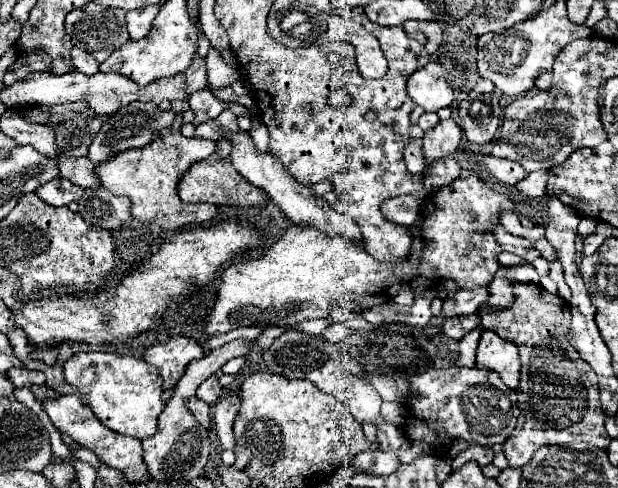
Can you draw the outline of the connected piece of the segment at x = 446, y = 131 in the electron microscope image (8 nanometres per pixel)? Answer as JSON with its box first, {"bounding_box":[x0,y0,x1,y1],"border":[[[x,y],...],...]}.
{"bounding_box":[422,120,460,176],"border":[[[442,120],[436,128],[428,130],[422,138],[422,152],[424,152],[424,170],[422,176],[428,174],[432,164],[444,156],[454,156],[460,146],[460,126],[456,120]]]}

